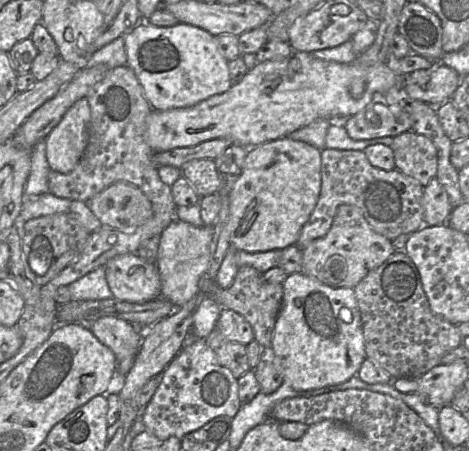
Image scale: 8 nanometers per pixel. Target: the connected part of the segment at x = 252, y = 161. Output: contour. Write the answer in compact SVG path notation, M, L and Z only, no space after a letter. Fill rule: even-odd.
M288 136L282 137L264 144L247 147L250 151L244 161L244 166L241 175L235 182L230 193L230 245L237 251L246 252L265 252L270 250L282 250L290 245L296 245L300 232L304 224L308 221L313 212L321 191L321 150L302 141L296 141Z

